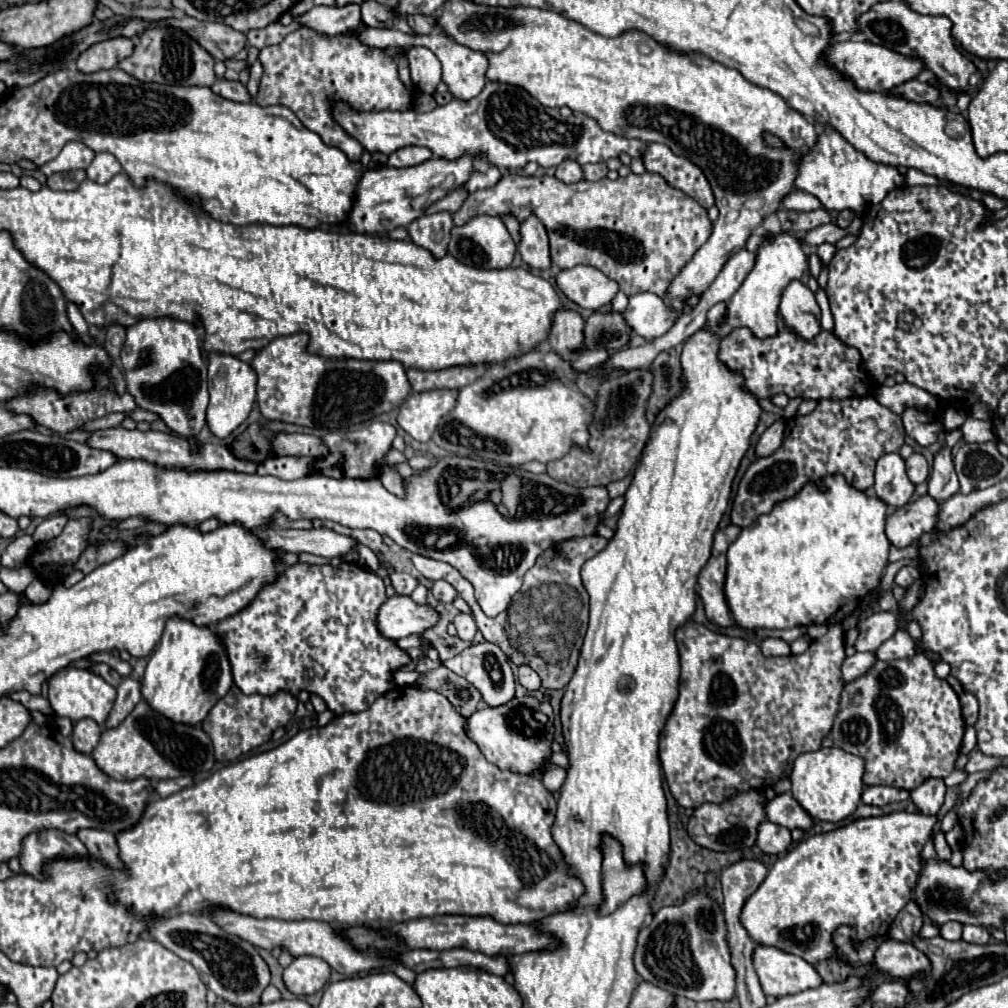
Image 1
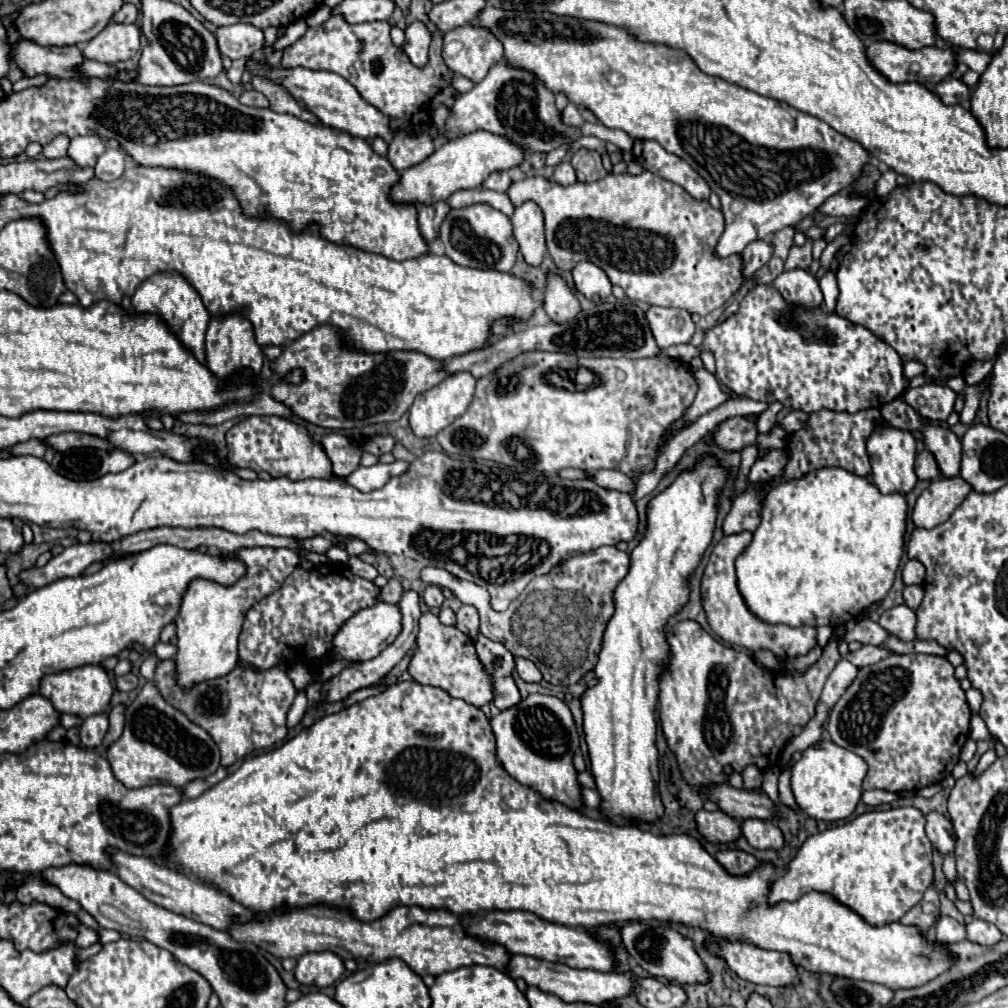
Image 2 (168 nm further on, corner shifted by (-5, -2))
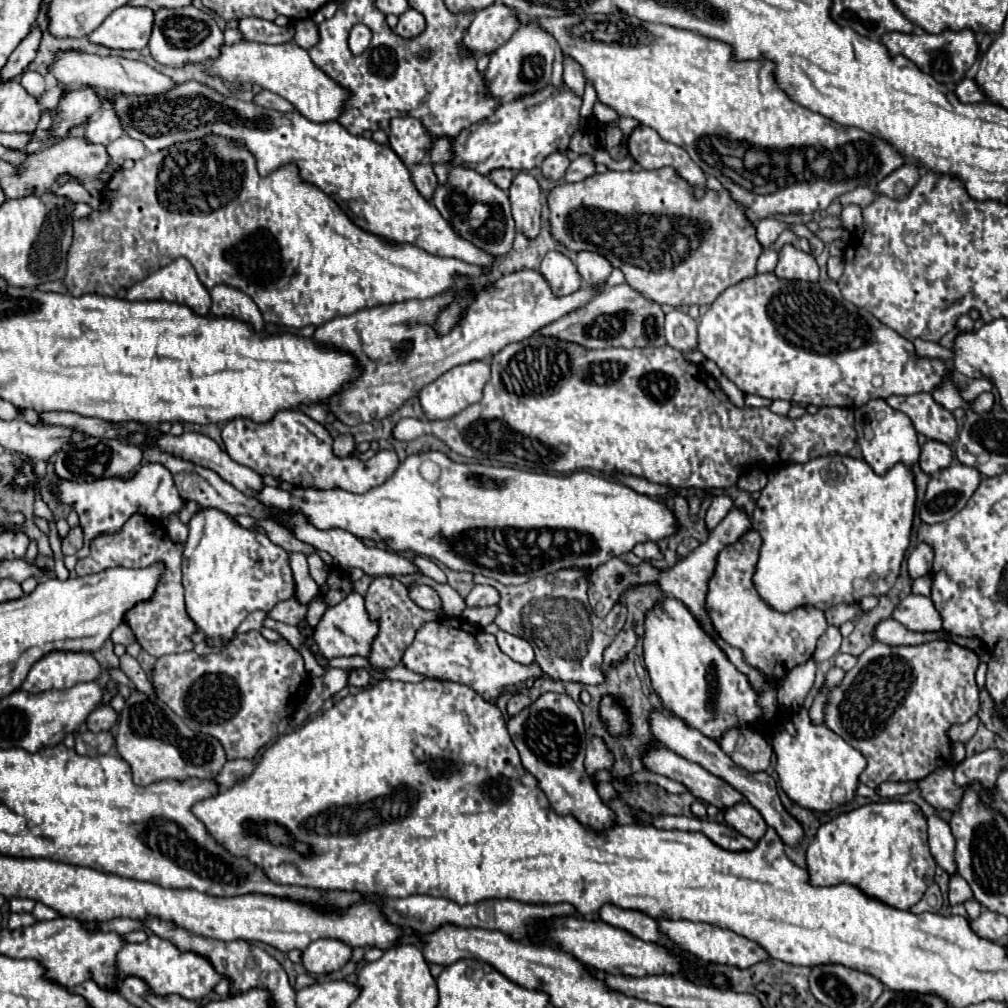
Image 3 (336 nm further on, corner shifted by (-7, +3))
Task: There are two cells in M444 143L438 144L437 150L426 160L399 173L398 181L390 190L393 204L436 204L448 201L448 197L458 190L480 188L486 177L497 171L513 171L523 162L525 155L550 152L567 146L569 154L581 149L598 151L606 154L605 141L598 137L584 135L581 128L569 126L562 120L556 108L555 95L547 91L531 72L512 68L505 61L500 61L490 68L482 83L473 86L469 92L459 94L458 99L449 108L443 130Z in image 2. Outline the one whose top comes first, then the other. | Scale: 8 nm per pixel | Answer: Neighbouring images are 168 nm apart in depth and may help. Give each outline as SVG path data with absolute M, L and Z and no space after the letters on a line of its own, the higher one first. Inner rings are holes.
M505 61L490 68L482 83L473 86L469 92L459 94L449 108L443 138L445 141L455 140L479 131L504 136L515 147L522 149L525 155L538 152L549 154L562 146L567 146L569 154L581 149L598 151L601 155L607 151L605 141L584 135L581 128L563 122L561 113L556 108L555 95L547 91L531 72L512 68Z
M479 131L472 134L461 136L455 140L444 141L438 144L437 150L428 156L426 160L416 164L411 168L399 173L398 181L390 190L390 200L393 204L436 204L438 202L448 201L448 197L458 190L470 188L480 188L486 177L497 171L513 171L523 162L525 153L519 147L515 147L504 136L494 135L491 132Z

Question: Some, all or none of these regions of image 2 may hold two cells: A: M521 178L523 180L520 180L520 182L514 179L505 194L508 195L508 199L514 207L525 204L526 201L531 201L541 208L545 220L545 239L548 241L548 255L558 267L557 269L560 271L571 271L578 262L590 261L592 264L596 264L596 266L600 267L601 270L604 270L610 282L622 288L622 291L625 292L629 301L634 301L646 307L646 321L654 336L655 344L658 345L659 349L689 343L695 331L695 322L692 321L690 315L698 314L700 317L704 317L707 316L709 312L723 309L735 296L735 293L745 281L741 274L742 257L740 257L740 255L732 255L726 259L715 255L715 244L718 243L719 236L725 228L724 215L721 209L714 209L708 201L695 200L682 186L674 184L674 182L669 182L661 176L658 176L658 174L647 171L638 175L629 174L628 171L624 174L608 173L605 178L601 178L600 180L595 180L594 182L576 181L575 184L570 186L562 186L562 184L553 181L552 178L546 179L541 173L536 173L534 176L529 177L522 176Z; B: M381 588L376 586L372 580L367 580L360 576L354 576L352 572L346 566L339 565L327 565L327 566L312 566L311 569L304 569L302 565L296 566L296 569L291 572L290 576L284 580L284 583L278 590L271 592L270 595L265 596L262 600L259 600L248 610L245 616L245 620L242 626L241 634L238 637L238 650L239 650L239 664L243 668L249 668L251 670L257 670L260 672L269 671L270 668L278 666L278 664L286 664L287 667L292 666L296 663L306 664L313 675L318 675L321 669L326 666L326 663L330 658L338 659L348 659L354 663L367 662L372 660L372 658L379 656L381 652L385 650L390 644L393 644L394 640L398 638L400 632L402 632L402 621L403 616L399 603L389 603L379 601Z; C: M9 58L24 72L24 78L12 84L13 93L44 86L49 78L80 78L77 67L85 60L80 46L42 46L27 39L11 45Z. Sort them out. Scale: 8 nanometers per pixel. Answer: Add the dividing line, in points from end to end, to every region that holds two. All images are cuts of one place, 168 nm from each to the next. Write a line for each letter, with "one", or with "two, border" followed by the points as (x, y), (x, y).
A: two, border (645, 306), (654, 304), (682, 307), (690, 314)
B: two, border (378, 601), (370, 607), (365, 607), (358, 611), (336, 633), (332, 641), (332, 657)
C: two, border (24, 76), (45, 73), (49, 77)

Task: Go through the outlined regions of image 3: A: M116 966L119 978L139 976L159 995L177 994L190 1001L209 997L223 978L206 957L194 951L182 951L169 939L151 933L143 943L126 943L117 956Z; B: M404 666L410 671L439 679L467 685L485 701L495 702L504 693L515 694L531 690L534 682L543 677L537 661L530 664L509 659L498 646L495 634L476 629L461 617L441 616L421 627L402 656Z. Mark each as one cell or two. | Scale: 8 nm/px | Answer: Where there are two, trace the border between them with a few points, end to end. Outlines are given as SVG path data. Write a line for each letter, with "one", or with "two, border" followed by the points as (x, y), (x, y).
A: one
B: one

